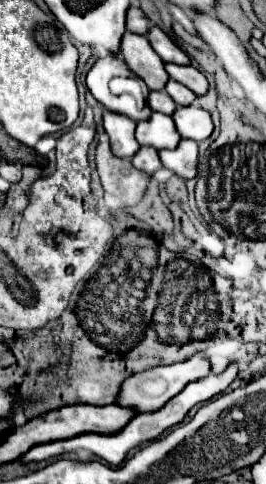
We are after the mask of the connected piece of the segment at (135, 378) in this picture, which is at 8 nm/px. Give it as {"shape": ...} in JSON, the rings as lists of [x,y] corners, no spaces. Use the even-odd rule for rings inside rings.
{"shape":[[[195,354],[193,358],[181,362],[181,364],[171,364],[171,366],[157,366],[151,370],[145,370],[141,374],[133,374],[129,376],[123,386],[121,386],[121,394],[117,398],[119,406],[129,406],[135,408],[139,414],[143,412],[155,412],[159,408],[163,408],[173,396],[177,396],[189,382],[195,382],[199,378],[205,378],[211,372],[211,364],[207,358],[203,358],[201,354]]]}

